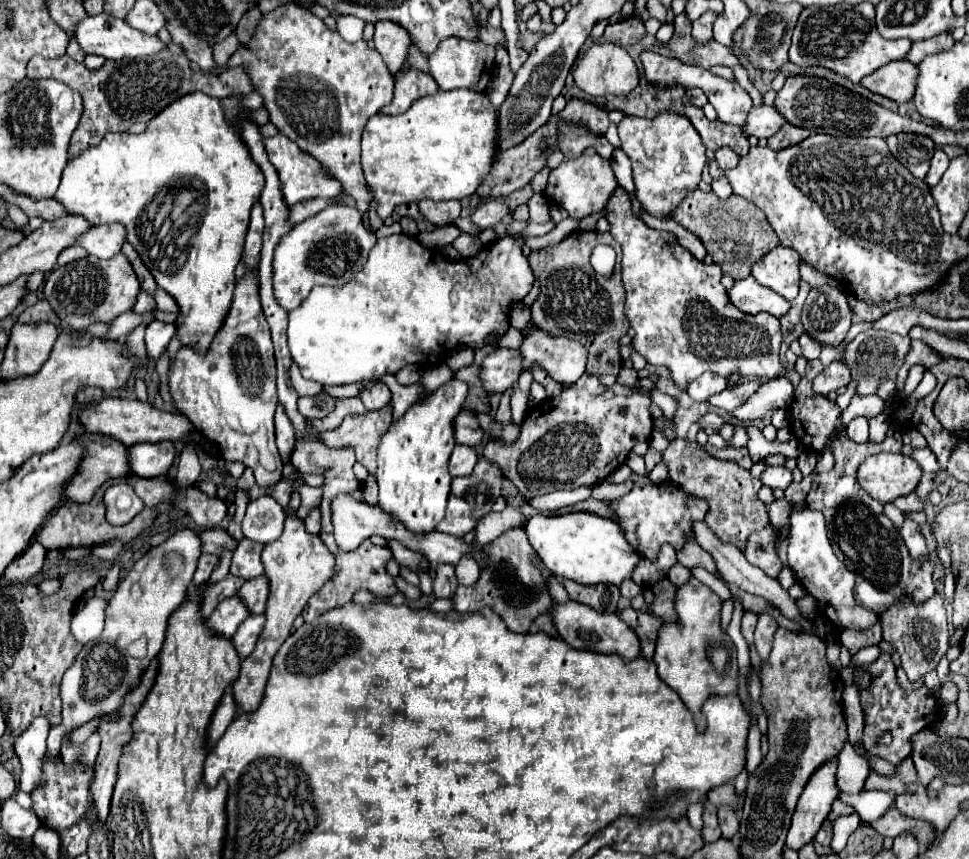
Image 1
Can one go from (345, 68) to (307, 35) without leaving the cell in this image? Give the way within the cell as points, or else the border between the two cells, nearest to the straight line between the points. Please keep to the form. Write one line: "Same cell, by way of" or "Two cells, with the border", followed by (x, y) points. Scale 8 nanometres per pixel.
Same cell, by way of (327, 53)

